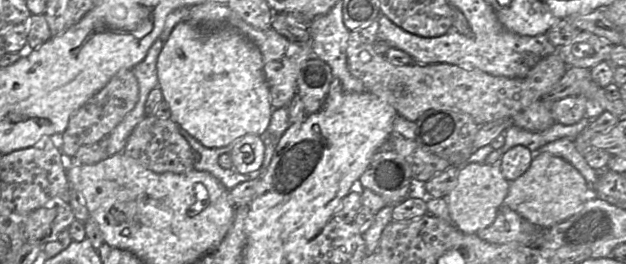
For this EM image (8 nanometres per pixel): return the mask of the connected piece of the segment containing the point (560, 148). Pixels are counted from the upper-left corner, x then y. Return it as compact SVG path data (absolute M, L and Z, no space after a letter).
M561 138L550 142L537 151L533 152L534 156L542 153L548 153L571 163L585 178L590 187L596 183L599 171L591 168L583 158L583 155L577 150L573 139Z

